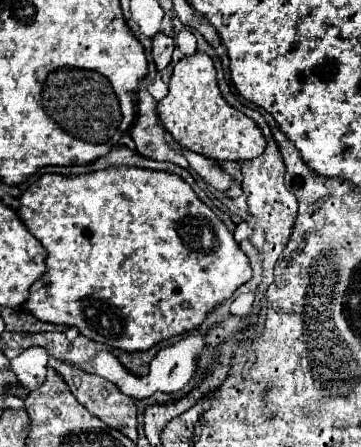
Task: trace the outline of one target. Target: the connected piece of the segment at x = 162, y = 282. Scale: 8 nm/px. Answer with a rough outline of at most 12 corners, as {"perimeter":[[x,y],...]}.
{"perimeter":[[42,174],[24,308],[126,352],[252,278],[176,174]]}

